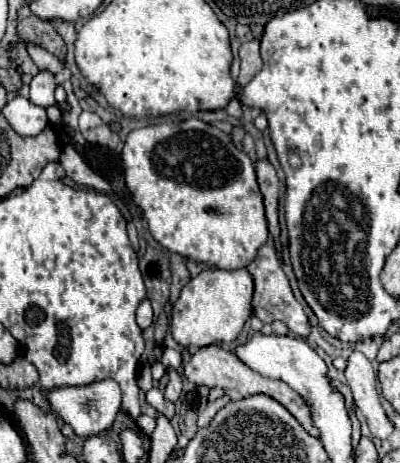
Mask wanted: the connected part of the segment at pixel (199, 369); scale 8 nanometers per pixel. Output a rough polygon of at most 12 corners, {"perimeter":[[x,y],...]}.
{"perimeter":[[219,345],[199,347],[185,363],[187,381],[263,393],[279,401],[311,435],[307,403],[277,379],[251,371]]}

